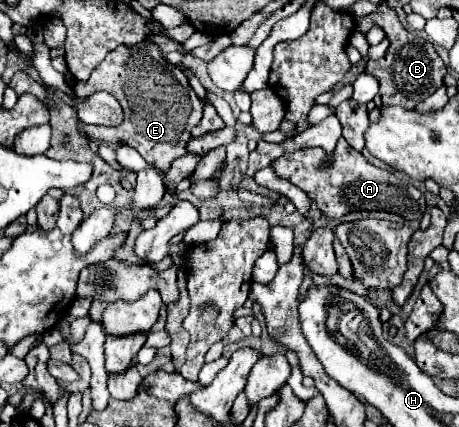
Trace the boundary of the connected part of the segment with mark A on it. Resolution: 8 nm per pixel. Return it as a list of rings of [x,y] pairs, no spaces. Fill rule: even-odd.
[[[344,138],[338,140],[334,150],[334,162],[324,166],[326,152],[320,147],[304,148],[296,152],[286,152],[272,162],[278,176],[288,178],[292,184],[302,188],[310,198],[316,200],[322,216],[340,218],[356,210],[386,210],[404,216],[406,220],[420,220],[426,212],[424,192],[412,184],[398,180],[388,170],[372,166],[358,150],[354,150]]]

